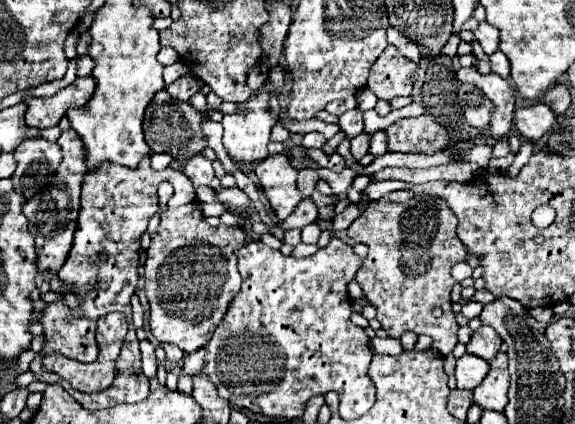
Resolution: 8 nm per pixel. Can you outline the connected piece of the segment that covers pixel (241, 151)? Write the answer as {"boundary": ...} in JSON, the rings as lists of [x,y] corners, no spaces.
{"boundary":[[[265,82],[263,90],[253,100],[243,104],[245,110],[241,114],[223,114],[223,112],[217,112],[217,110],[207,110],[207,116],[211,120],[219,122],[225,128],[223,146],[225,146],[229,158],[235,164],[253,164],[253,162],[261,162],[261,160],[265,160],[269,156],[267,144],[269,144],[269,138],[271,138],[271,128],[275,126],[275,120],[267,112],[269,92],[271,92],[271,86],[269,86],[269,82]]]}

